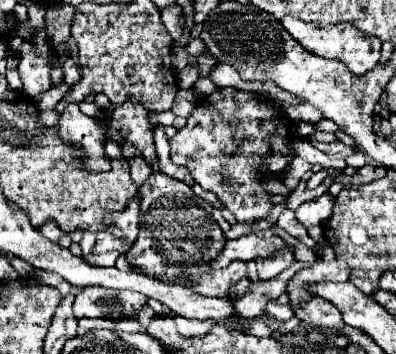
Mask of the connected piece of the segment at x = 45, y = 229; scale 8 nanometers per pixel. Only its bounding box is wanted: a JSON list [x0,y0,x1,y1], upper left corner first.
[38,222,62,242]

